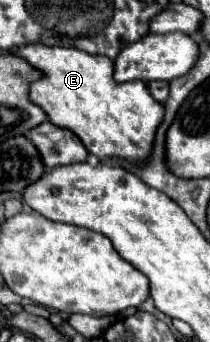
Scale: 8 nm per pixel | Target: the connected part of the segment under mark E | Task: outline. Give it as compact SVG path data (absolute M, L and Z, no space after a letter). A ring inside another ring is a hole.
M34 43L20 47L16 55L44 73L44 79L32 83L30 99L46 111L48 121L56 127L74 131L88 153L96 155L100 161L120 157L136 167L146 163L152 153L156 129L164 119L164 105L148 93L146 81L138 79L132 83L116 83L112 79L112 59L88 55L72 47Z

